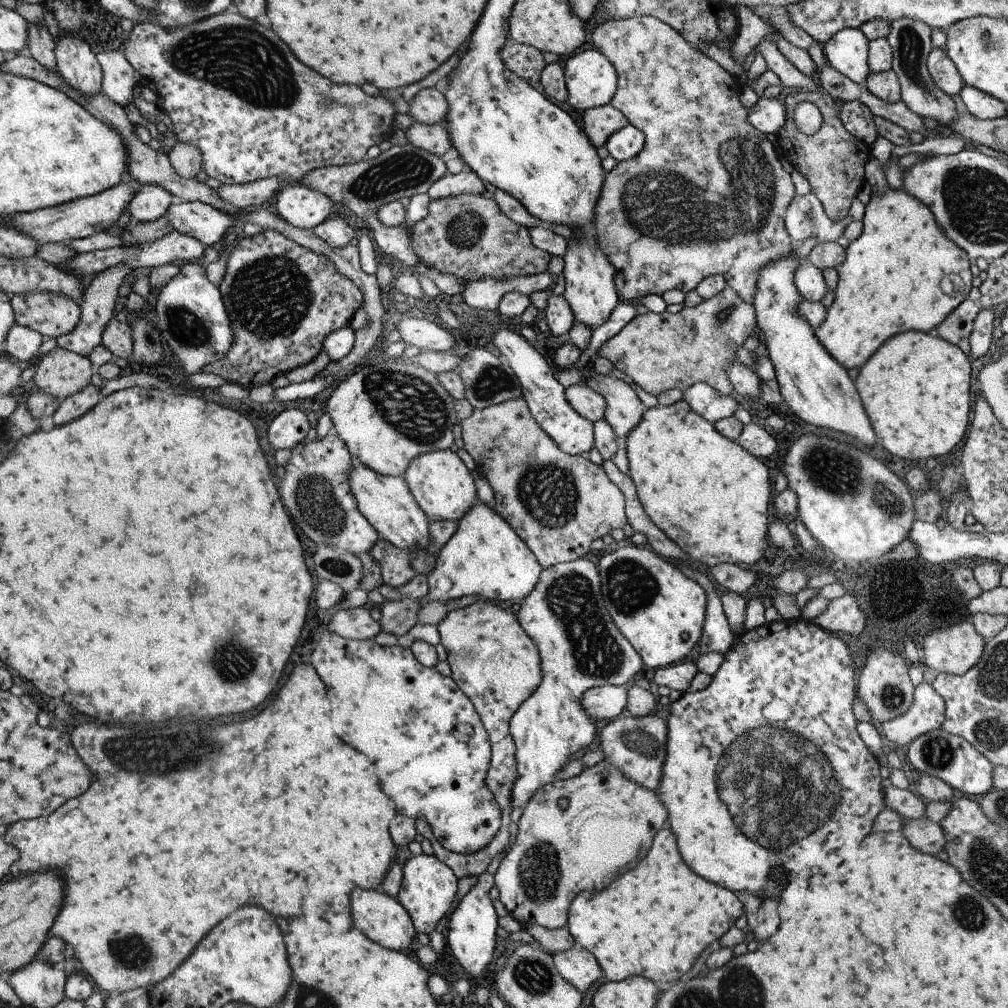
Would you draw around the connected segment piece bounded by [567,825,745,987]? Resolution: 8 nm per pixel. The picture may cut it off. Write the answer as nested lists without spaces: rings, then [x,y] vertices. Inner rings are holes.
[[[665,826],[653,838],[646,853],[620,873],[601,891],[582,891],[569,908],[567,927],[575,943],[590,951],[609,981],[620,982],[642,976],[656,985],[672,986],[690,972],[694,962],[710,944],[722,938],[745,914],[737,894],[697,876],[682,859],[675,834]]]

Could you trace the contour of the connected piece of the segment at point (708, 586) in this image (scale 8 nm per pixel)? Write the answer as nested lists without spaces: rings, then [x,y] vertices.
[[[679,561],[673,562],[673,565],[684,576],[688,576],[688,578],[696,581],[697,584],[700,584],[706,592],[708,601],[706,620],[702,630],[702,637],[697,645],[700,646],[699,656],[706,654],[706,652],[720,652],[726,657],[738,639],[732,632],[732,628],[728,624],[728,618],[724,613],[721,592],[716,593],[707,575],[704,575],[700,570],[693,570],[690,566],[682,565]]]

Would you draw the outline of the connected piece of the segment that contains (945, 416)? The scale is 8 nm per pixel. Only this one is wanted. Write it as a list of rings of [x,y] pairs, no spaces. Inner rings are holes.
[[[914,331],[904,332],[904,334],[898,334],[898,336],[892,336],[890,340],[886,340],[886,342],[884,342],[884,344],[882,344],[874,354],[872,354],[872,358],[870,358],[862,368],[860,368],[860,374],[858,374],[855,384],[860,399],[862,400],[862,405],[864,406],[866,414],[868,414],[868,419],[872,424],[872,428],[874,428],[874,432],[876,432],[879,442],[884,444],[884,448],[886,448],[888,452],[892,452],[892,454],[896,454],[896,456],[900,456],[900,458],[904,458],[904,460],[908,460],[908,462],[918,462],[921,460],[926,461],[928,458],[936,459],[939,456],[946,456],[946,454],[950,454],[950,452],[952,452],[953,448],[956,448],[956,444],[964,438],[966,428],[968,428],[968,424],[970,424],[971,392],[975,390],[974,385],[971,383],[972,376],[974,375],[971,362],[972,361],[968,356],[966,356],[958,346],[950,344],[950,341],[946,341],[944,338],[939,338],[933,332],[924,333]]]

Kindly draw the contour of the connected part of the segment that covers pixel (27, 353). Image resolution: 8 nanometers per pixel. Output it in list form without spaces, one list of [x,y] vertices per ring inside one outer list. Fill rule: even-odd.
[[[14,324],[6,336],[5,352],[20,362],[36,362],[39,348],[46,340],[40,332]]]

